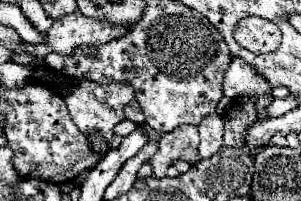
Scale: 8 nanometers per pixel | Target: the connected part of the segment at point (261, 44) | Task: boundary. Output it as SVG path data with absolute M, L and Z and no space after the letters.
M249 16L238 21L234 39L252 53L272 53L278 49L282 35L274 23Z

